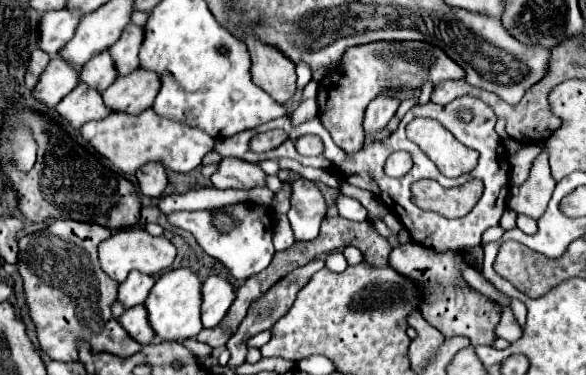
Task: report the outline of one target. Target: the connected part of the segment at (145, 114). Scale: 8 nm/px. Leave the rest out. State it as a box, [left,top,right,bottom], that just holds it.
[80,109,216,176]

